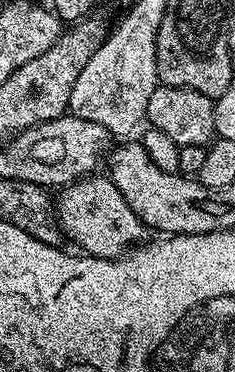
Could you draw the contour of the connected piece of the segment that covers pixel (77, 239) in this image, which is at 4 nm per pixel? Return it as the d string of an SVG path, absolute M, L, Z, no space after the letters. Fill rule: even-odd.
M94 173L89 177L77 179L74 183L61 188L56 195L56 214L63 236L69 242L71 239L78 246L75 248L81 249L85 254L95 255L98 259L117 259L135 245L141 244L148 234L146 224L134 212L132 205L128 205L128 201L124 201L120 189L116 189L114 182L102 173Z

